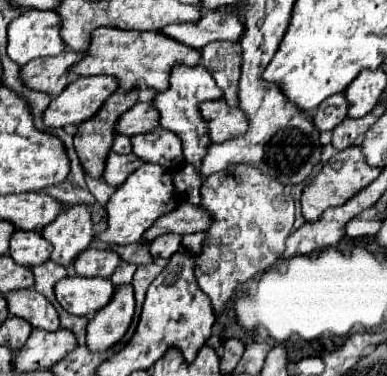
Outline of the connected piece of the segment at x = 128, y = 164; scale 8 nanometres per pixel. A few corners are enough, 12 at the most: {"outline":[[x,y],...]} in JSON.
{"outline":[[111,152],[103,180],[121,186],[143,162],[135,156]]}

